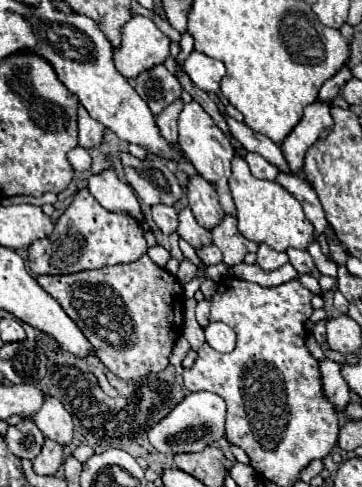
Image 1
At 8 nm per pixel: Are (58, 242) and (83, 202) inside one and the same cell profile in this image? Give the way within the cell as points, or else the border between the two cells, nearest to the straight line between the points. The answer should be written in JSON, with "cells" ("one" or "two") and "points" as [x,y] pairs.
{"cells":"one","points":[[76,226]]}

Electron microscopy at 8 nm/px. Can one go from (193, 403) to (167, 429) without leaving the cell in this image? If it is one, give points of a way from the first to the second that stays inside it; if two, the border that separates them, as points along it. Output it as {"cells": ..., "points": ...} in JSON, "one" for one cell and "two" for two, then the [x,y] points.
{"cells":"one","points":[[185,416]]}

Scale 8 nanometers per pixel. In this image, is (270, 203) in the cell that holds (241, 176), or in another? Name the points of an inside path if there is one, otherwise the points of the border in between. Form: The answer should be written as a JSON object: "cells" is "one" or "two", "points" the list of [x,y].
{"cells":"one","points":[[250,182]]}

